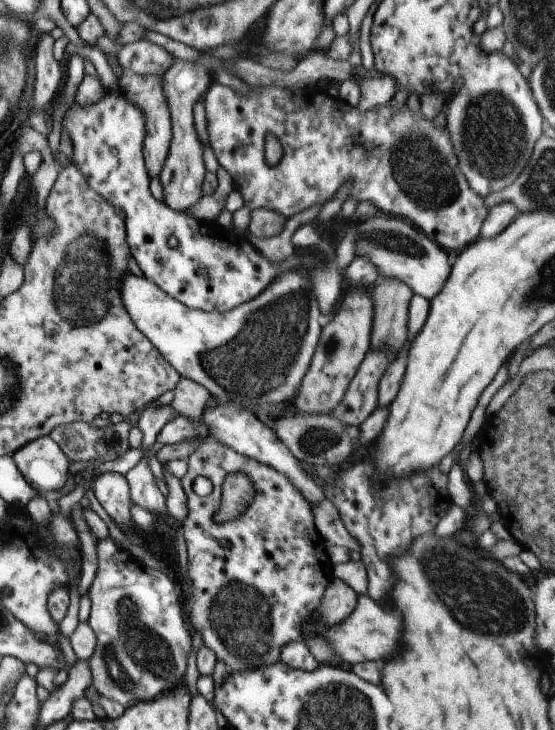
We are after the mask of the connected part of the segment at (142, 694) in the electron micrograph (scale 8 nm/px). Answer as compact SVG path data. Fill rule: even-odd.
M111 536L98 541L96 552L98 570L87 593L91 600L88 626L94 630L97 644L94 654L88 658L88 666L96 692L127 709L138 702L154 700L156 696L184 682L193 636L186 630L183 600L178 598L172 573L144 565L130 551L120 547Z

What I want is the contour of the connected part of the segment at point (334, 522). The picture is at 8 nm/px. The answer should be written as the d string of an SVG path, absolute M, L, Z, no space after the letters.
M325 497L322 502L318 502L318 506L312 506L311 511L315 525L324 537L326 546L346 546L350 550L360 550L358 540L344 528L342 518L330 499Z

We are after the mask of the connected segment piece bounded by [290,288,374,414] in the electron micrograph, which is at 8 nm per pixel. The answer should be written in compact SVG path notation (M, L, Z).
M370 289L352 290L344 298L334 320L322 328L308 372L302 379L294 401L290 404L290 410L294 413L331 413L342 402L350 381L354 378L370 348L370 338L372 338L374 310L372 310L372 298L364 290Z

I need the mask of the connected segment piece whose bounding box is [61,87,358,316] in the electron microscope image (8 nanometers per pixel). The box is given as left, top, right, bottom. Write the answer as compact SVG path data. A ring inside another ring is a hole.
M120 87L118 88L118 95L108 94L105 91L104 98L98 100L96 104L90 104L90 106L76 106L76 102L74 102L72 108L66 110L64 114L61 130L62 134L66 130L70 140L72 140L72 160L74 160L74 164L76 164L80 174L88 182L88 186L96 194L100 194L102 198L105 198L106 202L111 202L118 212L124 211L126 244L128 244L130 254L136 260L143 276L155 282L156 286L168 296L175 298L188 308L203 310L204 312L223 313L256 298L282 272L302 270L306 274L306 278L310 280L312 288L314 288L320 312L324 316L332 314L338 308L338 288L342 288L342 274L340 272L354 258L354 250L356 250L354 242L356 242L358 220L354 218L354 223L351 225L352 228L346 232L346 236L340 242L340 248L336 250L336 256L328 264L324 264L320 260L314 260L314 258L290 256L290 260L286 260L280 266L276 266L255 245L248 242L246 237L237 235L234 231L222 227L218 222L206 224L205 221L197 221L186 213L173 211L163 202L154 198L150 192L150 178L143 157L146 118L144 118L144 112L134 102L130 102L122 92ZM172 236L176 240L176 246L168 244Z

